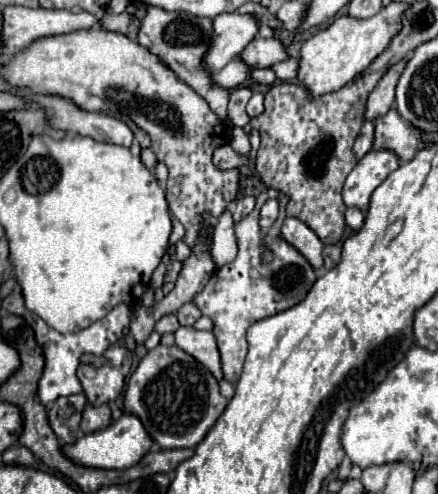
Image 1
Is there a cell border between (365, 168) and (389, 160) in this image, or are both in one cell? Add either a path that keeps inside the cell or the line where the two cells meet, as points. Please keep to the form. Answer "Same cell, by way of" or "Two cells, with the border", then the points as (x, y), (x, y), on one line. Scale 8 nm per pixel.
Same cell, by way of (376, 162)

